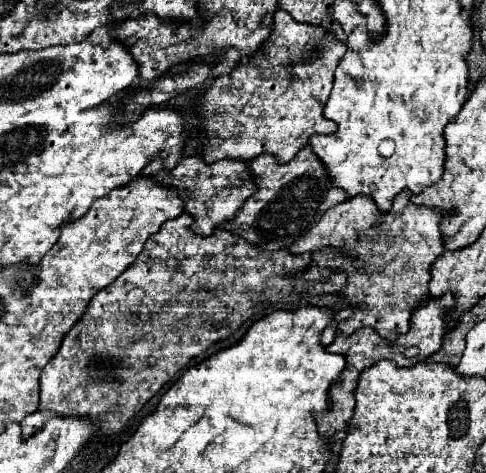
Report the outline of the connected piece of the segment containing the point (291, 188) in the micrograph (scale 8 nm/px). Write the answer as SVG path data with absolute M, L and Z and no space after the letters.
M310 146L300 150L286 164L278 164L270 154L262 154L250 162L250 176L256 184L256 192L242 204L240 212L236 212L232 220L226 220L216 228L244 236L244 240L260 248L260 252L290 248L296 240L300 240L300 236L304 236L304 232L312 228L312 224L322 218L326 210L346 200L344 192L332 186L324 166Z

